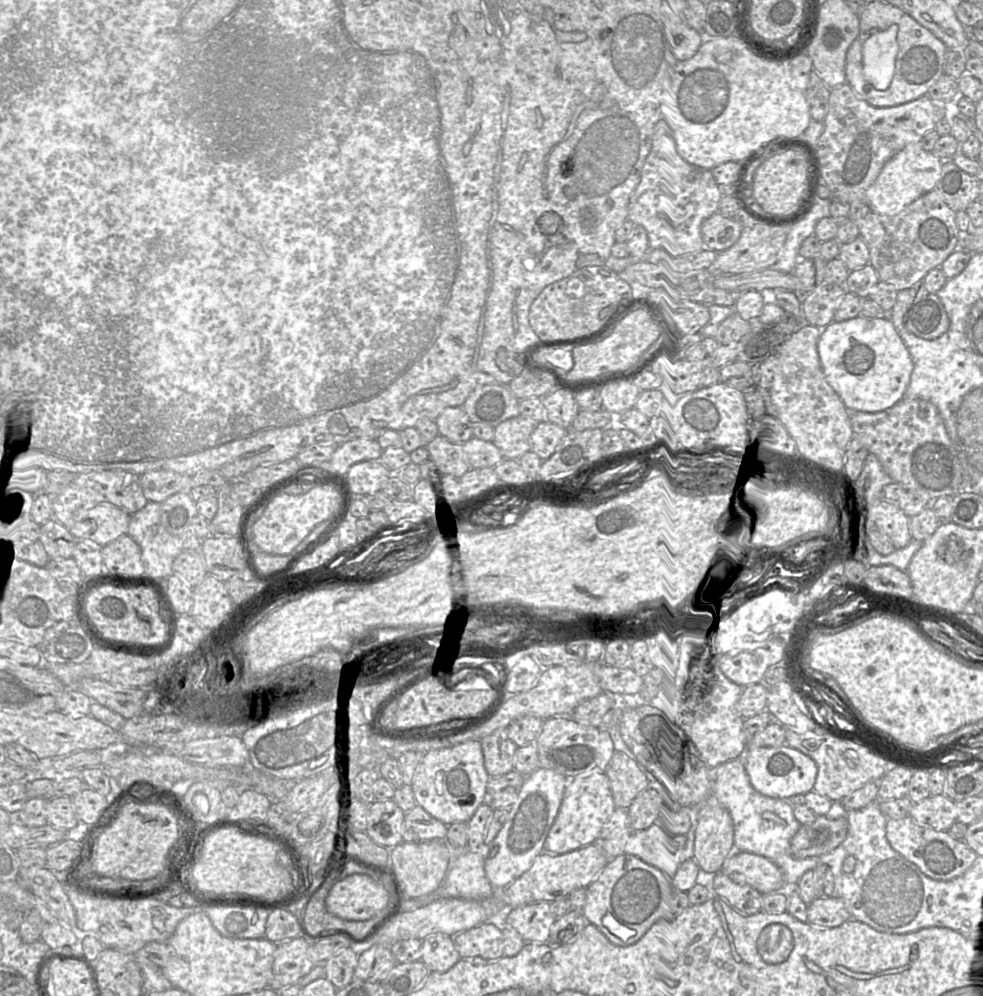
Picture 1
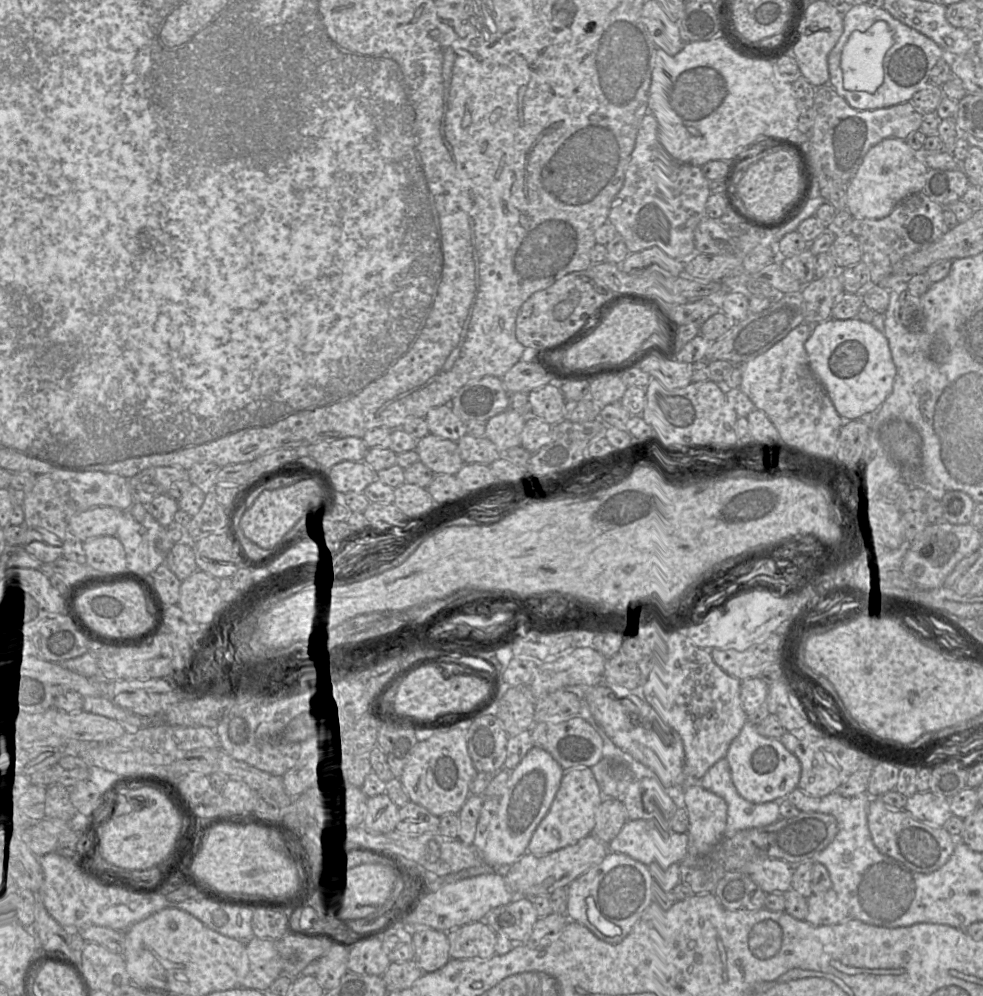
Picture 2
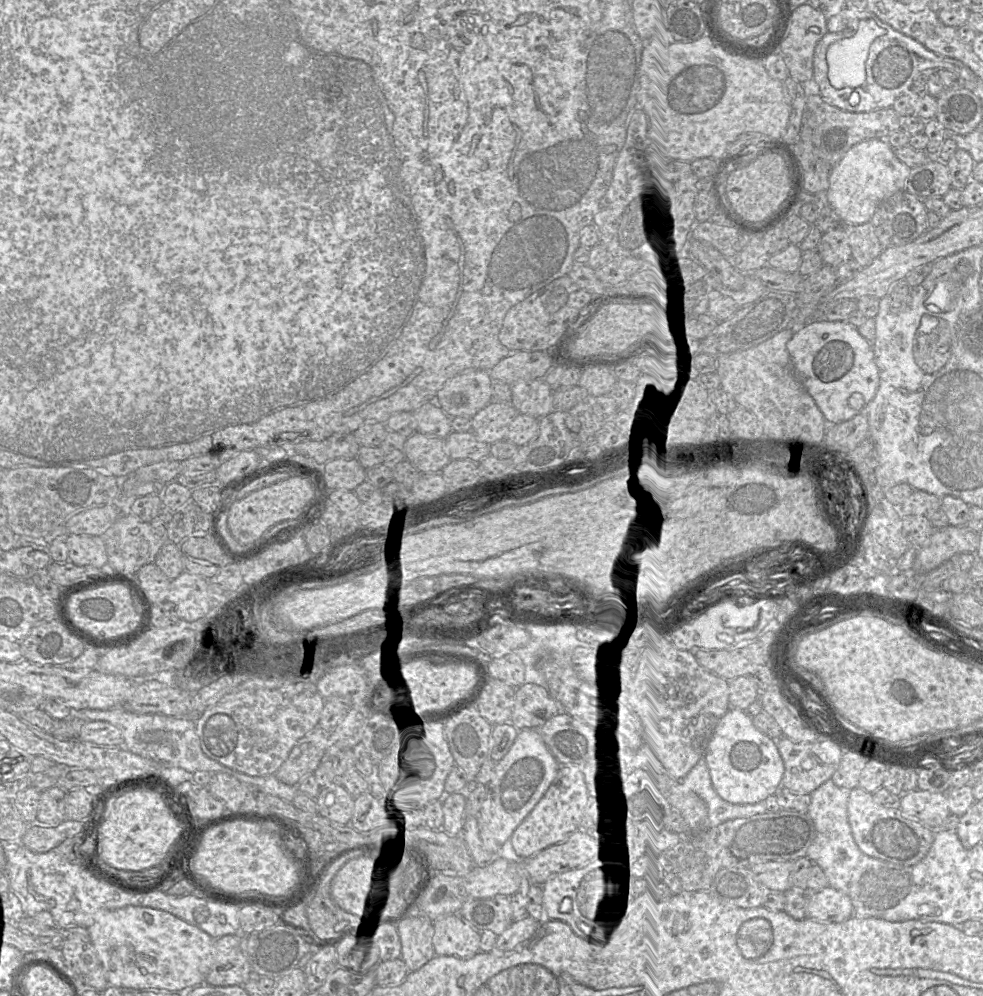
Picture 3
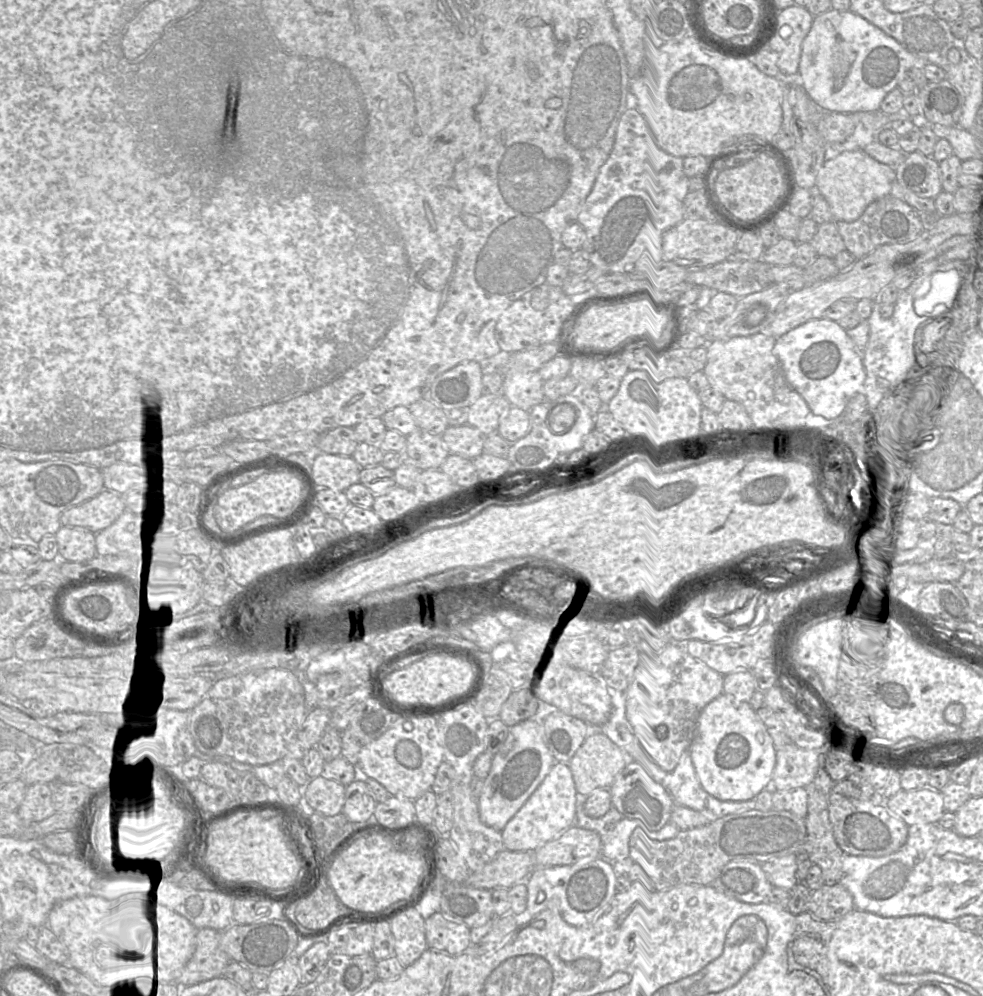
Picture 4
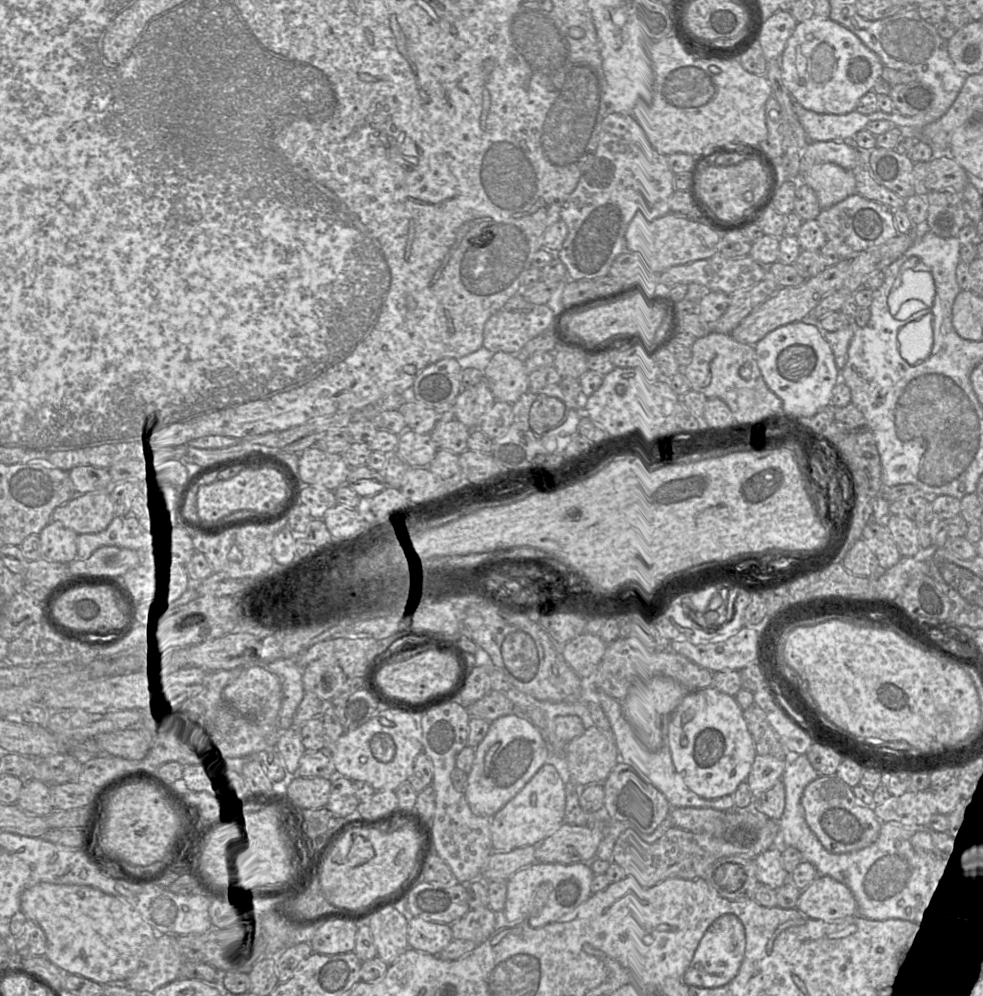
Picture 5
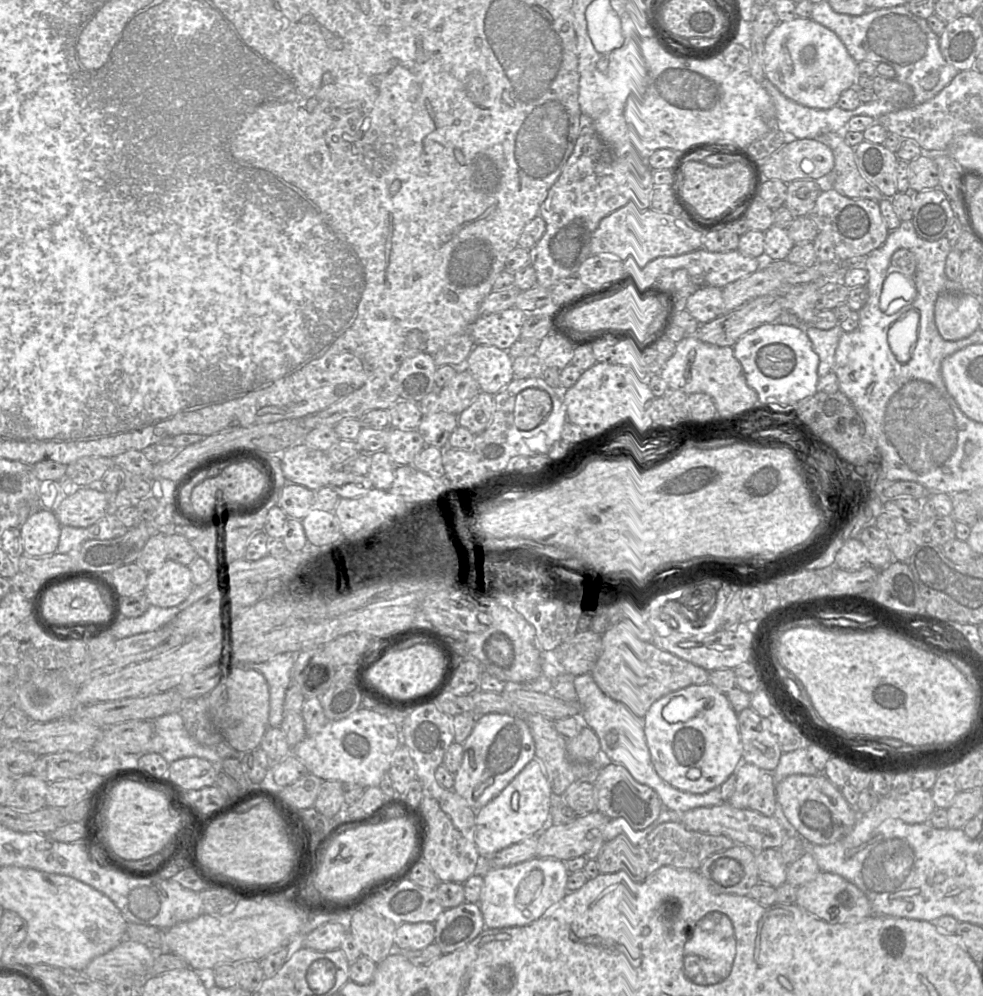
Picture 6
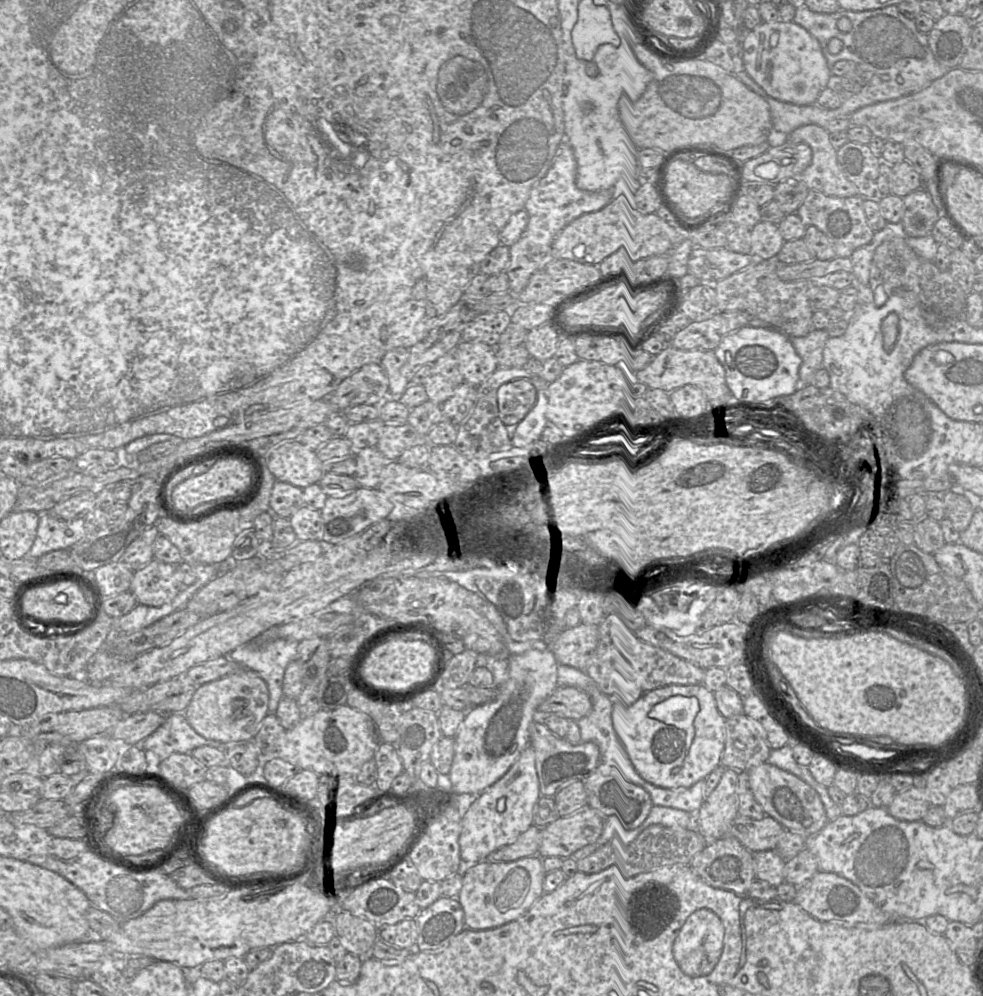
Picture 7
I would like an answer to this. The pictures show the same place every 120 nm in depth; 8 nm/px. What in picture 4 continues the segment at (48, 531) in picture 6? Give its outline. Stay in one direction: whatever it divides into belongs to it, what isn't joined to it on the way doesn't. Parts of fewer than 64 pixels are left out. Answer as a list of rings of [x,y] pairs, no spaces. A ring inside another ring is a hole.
[[[62,525],[55,536],[62,561],[88,562],[97,555],[95,533],[89,530]]]

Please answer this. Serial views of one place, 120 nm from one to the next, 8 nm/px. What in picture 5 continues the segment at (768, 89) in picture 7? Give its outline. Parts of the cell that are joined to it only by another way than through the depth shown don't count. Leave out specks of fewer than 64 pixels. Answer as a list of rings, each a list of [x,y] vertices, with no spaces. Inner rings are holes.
[[[814,16],[799,22],[788,39],[780,61],[781,77],[794,101],[807,110],[819,114],[844,115],[856,110],[859,100],[881,78],[884,65],[850,30],[830,18]]]

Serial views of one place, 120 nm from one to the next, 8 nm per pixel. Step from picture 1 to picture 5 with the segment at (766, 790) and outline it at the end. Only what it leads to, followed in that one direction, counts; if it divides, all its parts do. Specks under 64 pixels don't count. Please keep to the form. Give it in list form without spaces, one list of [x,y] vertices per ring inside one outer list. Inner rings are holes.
[[[713,687],[686,695],[666,720],[665,744],[687,787],[705,799],[731,795],[744,782],[756,757],[743,709],[734,696]]]

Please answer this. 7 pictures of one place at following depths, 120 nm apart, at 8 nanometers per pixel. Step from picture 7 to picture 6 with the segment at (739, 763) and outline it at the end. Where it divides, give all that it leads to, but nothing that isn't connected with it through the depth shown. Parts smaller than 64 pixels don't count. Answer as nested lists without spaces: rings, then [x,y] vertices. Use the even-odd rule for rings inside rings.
[[[750,706],[737,714],[738,731],[742,744],[742,762],[761,770],[774,770],[782,751],[767,719]]]

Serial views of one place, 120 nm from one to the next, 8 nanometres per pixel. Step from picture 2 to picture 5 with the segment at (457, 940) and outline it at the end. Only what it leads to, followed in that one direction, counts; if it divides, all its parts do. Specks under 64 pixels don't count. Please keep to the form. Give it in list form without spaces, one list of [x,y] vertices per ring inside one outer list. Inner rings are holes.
[[[411,918],[408,923],[409,947],[432,955],[439,954],[453,940],[451,925],[422,918]]]

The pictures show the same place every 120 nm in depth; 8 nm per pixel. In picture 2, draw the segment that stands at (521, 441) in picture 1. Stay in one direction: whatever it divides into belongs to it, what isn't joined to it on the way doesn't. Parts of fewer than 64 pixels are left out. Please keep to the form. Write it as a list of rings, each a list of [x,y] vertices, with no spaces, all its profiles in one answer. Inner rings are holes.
[[[507,409],[490,418],[485,424],[485,437],[492,441],[500,452],[521,445],[521,433],[527,416]]]

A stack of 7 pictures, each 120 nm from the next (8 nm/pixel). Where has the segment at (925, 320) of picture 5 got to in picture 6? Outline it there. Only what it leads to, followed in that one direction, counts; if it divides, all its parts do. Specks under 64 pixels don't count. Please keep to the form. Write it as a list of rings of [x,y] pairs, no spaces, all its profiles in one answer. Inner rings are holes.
[[[909,310],[892,324],[887,333],[889,347],[900,363],[910,360],[918,336],[919,314]]]

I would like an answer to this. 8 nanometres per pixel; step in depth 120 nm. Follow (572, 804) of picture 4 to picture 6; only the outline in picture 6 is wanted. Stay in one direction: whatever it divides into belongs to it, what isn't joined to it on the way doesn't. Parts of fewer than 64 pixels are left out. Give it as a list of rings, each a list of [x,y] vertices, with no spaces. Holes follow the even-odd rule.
[[[532,759],[490,802],[476,811],[475,844],[481,857],[539,835],[549,824],[552,791],[540,761]]]

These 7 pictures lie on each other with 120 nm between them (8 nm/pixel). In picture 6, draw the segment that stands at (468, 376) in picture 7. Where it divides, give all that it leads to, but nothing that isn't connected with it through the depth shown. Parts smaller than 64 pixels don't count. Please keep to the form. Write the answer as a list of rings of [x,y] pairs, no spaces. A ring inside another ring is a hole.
[[[476,344],[464,363],[482,391],[496,394],[513,379],[513,358],[508,350],[492,345]]]

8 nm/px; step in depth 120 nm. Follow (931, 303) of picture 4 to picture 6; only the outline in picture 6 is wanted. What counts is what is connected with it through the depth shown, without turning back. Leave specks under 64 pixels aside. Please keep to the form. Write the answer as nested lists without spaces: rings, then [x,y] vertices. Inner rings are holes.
[[[891,273],[883,284],[879,300],[880,309],[886,314],[895,314],[911,303],[916,294],[916,287],[912,278],[900,273]]]

